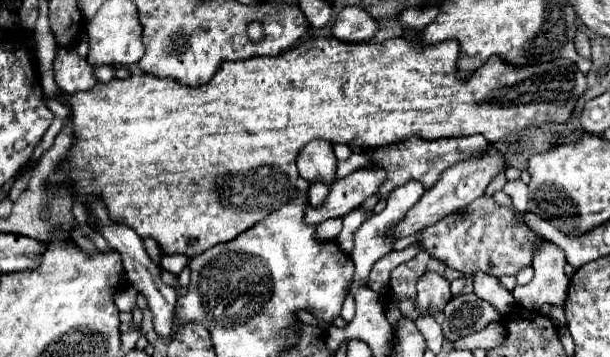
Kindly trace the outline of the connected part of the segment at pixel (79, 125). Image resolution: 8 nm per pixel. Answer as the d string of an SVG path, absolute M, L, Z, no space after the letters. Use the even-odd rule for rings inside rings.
M317 37L317 39L307 39L305 43L277 55L277 57L251 57L245 61L225 61L213 75L213 79L201 87L185 87L175 83L173 79L159 79L153 75L129 75L127 79L111 79L109 83L97 81L93 89L89 91L79 91L77 95L67 95L59 93L57 101L67 105L71 109L71 119L73 119L73 147L67 151L63 163L55 169L53 175L45 181L49 189L57 189L59 185L67 185L69 193L77 197L77 201L85 207L89 215L89 225L97 231L97 219L91 211L91 197L99 197L105 203L105 209L109 211L109 217L117 225L127 225L141 239L155 239L157 245L163 249L163 253L173 255L181 253L187 257L195 257L209 247L217 243L225 243L229 239L235 239L239 233L247 231L255 223L259 223L263 217L267 217L271 211L277 211L279 207L287 205L291 201L289 195L295 193L295 181L299 177L295 161L299 151L313 139L327 139L331 143L345 143L351 149L373 149L373 147L383 147L391 143L405 141L409 137L421 137L421 139L441 139L441 137L469 137L469 135L483 135L489 143L503 141L509 135L517 135L527 127L539 127L545 123L567 123L569 117L573 115L573 109L577 105L577 99L583 95L587 87L585 75L577 69L573 61L565 59L555 59L549 63L541 65L531 65L531 67L513 67L507 63L501 63L501 59L491 57L481 69L475 71L475 75L467 81L457 79L455 63L457 63L457 51L459 45L455 41L441 41L431 47L419 47L411 45L407 39L397 37L389 39L379 45L361 45L361 43L343 43L335 37Z

